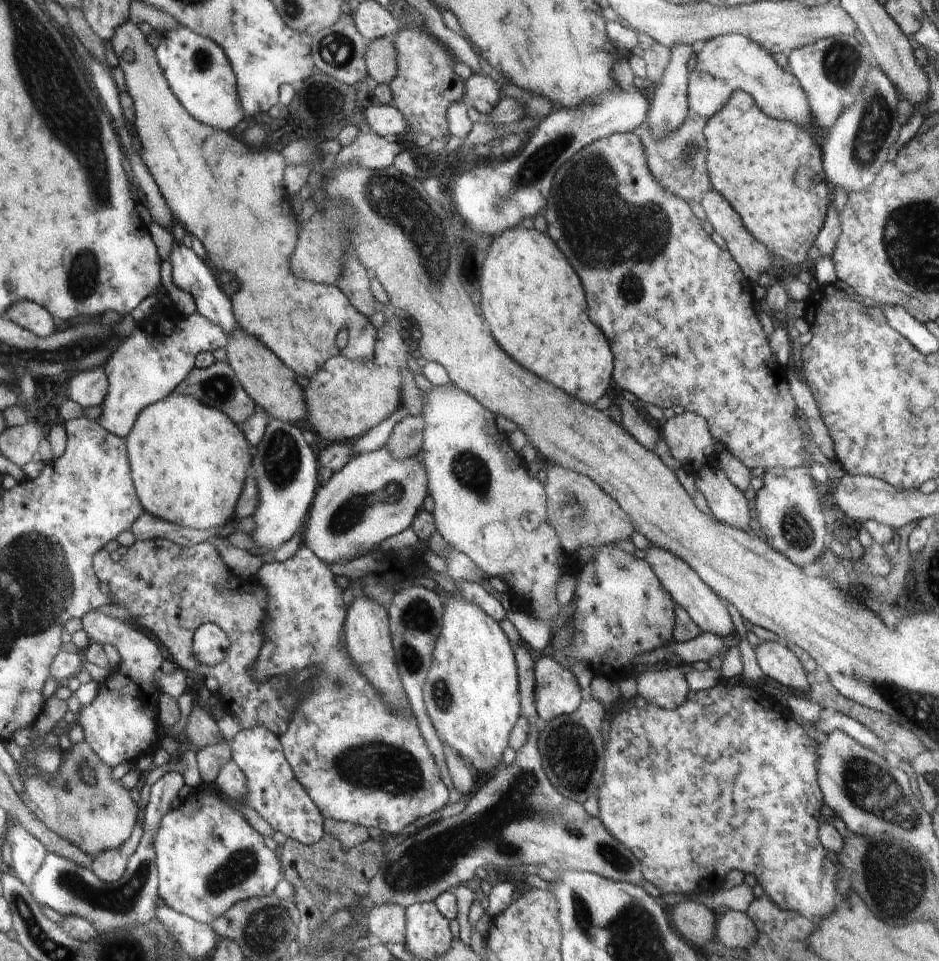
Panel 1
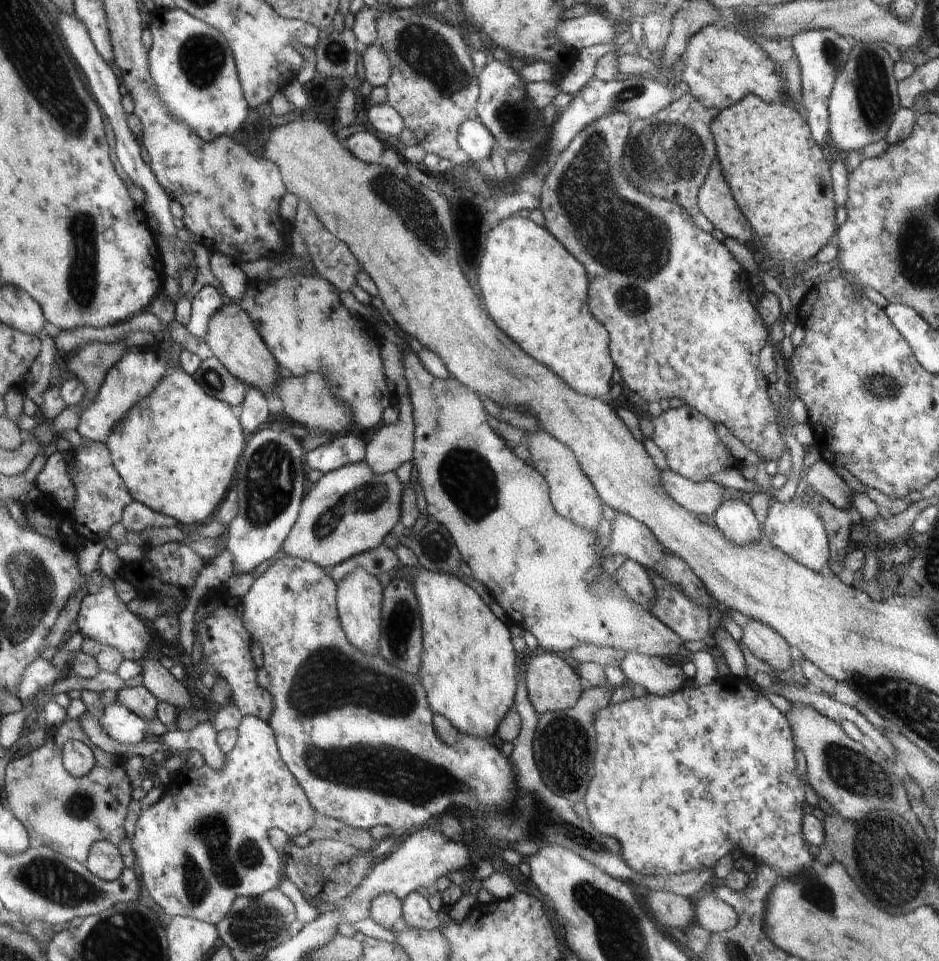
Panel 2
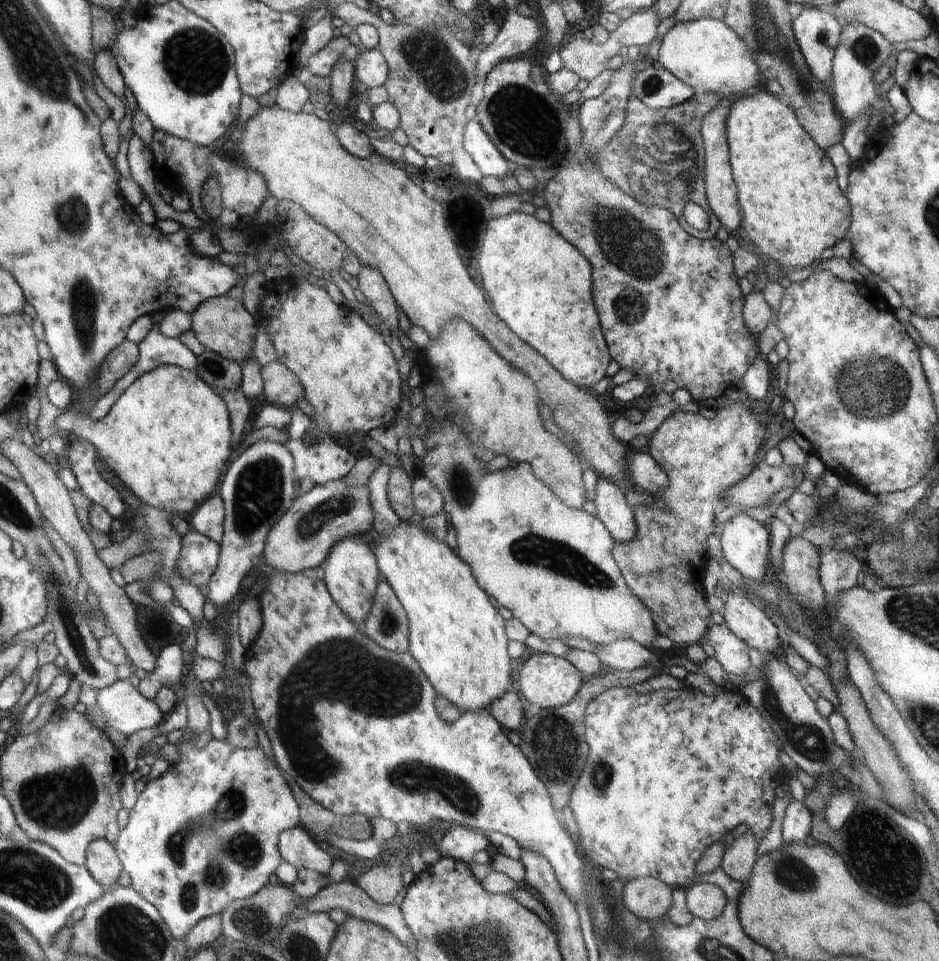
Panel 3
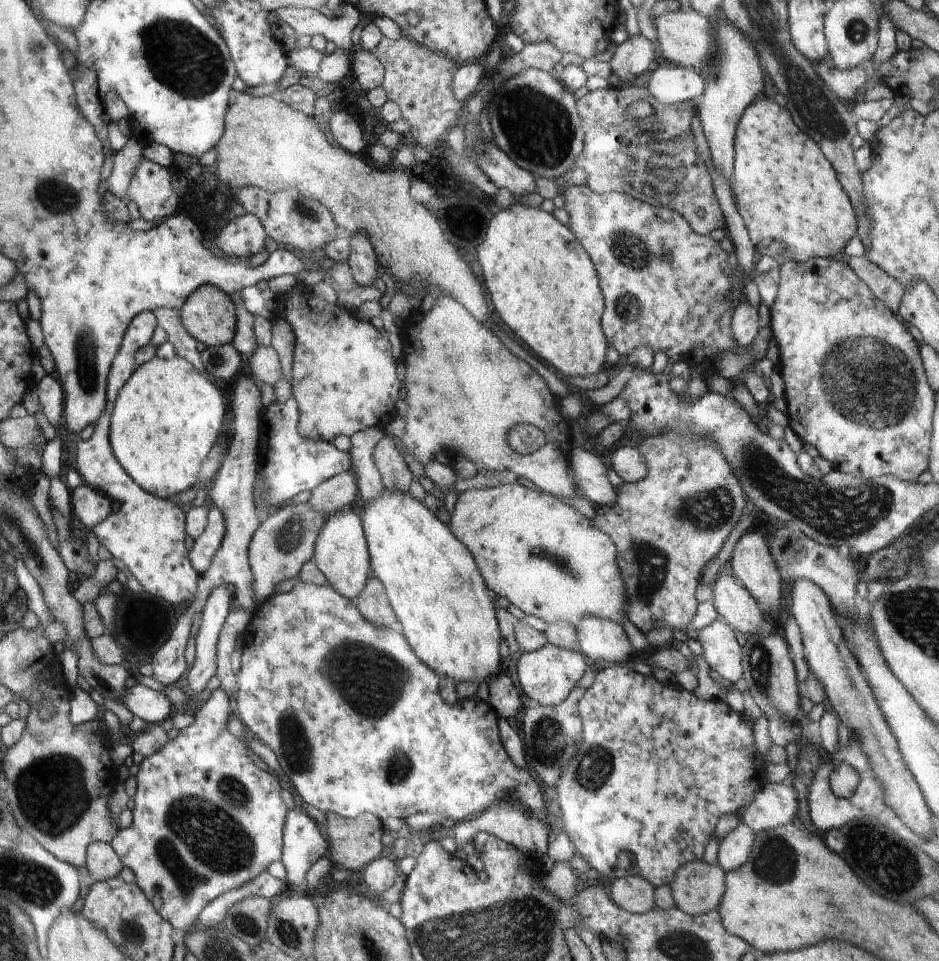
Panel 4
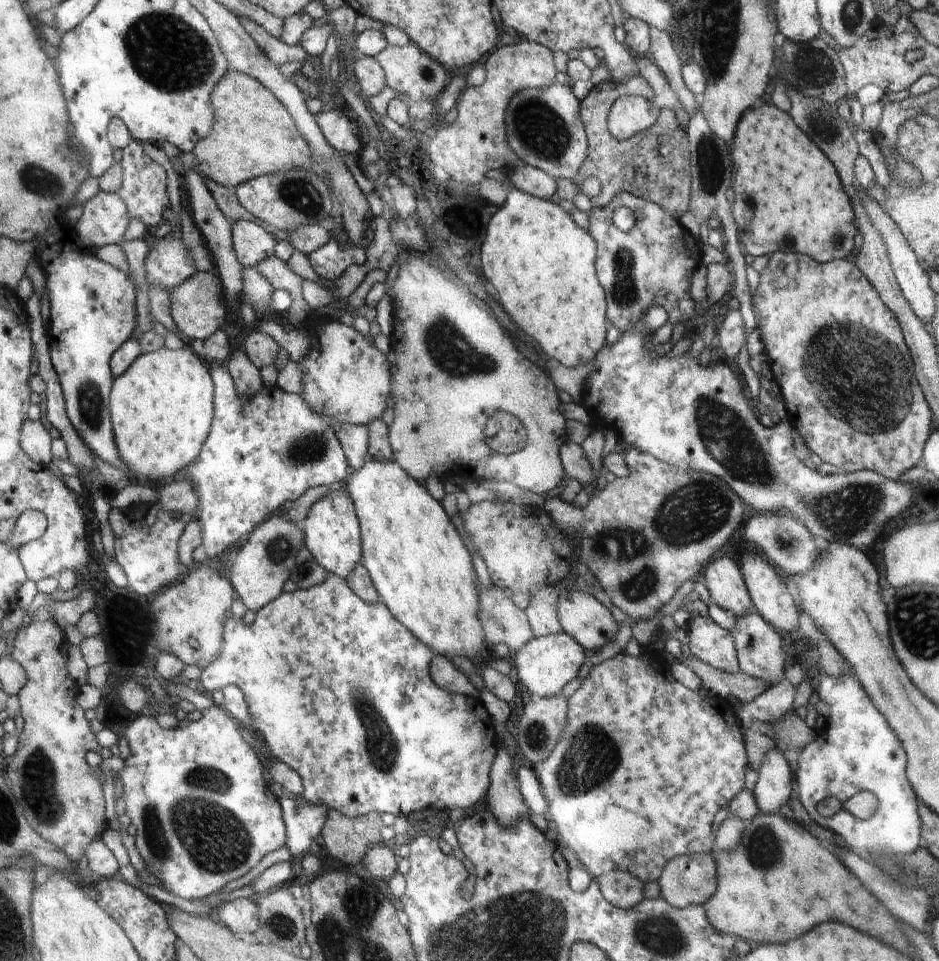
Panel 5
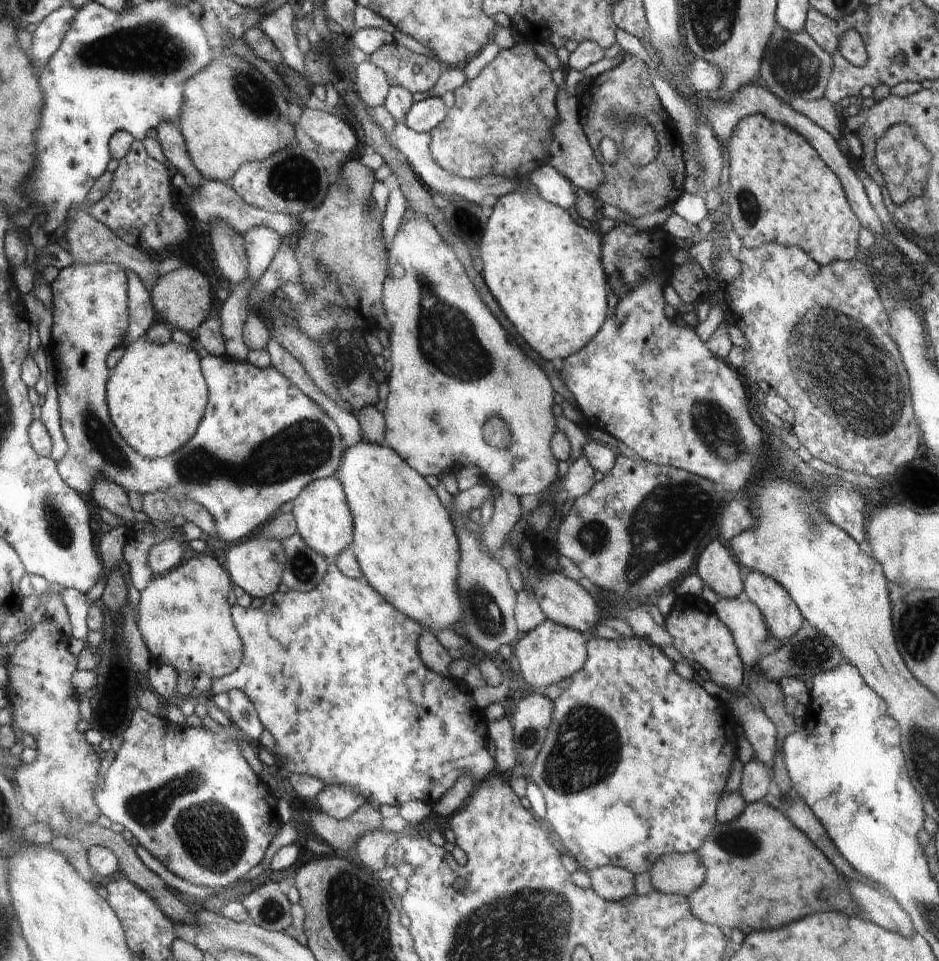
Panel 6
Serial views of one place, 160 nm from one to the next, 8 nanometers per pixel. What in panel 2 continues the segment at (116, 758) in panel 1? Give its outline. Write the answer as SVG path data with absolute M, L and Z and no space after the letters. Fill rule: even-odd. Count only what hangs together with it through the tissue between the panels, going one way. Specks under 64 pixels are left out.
M100 570L92 571L90 574L91 580L98 586L98 592L96 592L96 594L88 593L87 597L82 599L79 615L75 622L75 630L80 632L83 638L86 637L97 640L102 646L108 645L109 647L117 648L123 654L124 659L138 662L143 661L148 652L153 648L152 637L148 633L148 629L144 626L142 621L140 621L139 617L130 612L126 605L118 600L113 584L109 584L108 579ZM118 701L104 707L99 724L110 738L122 744L138 744L148 733L156 732L161 735L167 731L167 727L158 718L148 723L142 716Z

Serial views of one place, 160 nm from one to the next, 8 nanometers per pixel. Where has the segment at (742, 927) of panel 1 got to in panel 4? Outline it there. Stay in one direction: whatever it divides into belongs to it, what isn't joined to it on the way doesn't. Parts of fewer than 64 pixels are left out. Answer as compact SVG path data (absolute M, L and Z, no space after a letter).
M703 860L688 862L671 882L676 908L700 916L718 910L726 892L726 872Z

